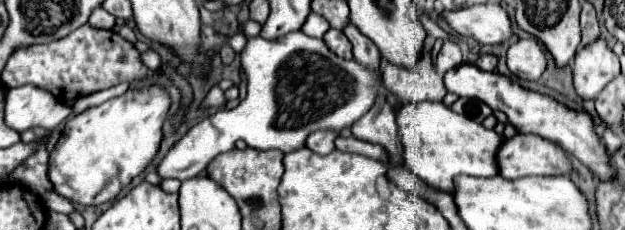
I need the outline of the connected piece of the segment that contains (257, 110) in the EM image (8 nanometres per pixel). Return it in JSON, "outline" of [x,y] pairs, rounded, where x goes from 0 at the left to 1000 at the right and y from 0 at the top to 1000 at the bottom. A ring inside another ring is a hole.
{"outline":[[[480,130],[458,148],[442,174],[426,165],[397,165],[397,191],[387,252],[387,304],[394,322],[394,426],[371,478],[349,478],[342,504],[326,513],[320,539],[314,539],[282,635],[266,670],[266,687],[253,722],[253,757],[259,774],[282,774],[288,791],[317,765],[323,739],[330,739],[333,704],[346,687],[346,670],[365,661],[374,643],[381,609],[390,609],[400,643],[413,652],[432,652],[445,643],[451,661],[470,661],[486,643],[493,583],[506,565],[547,565],[560,557],[579,496],[586,496],[586,470],[598,443],[598,339],[579,304],[579,287],[566,287],[566,261],[547,261],[538,235],[531,235],[522,191],[509,165],[496,165],[483,148]]]}

